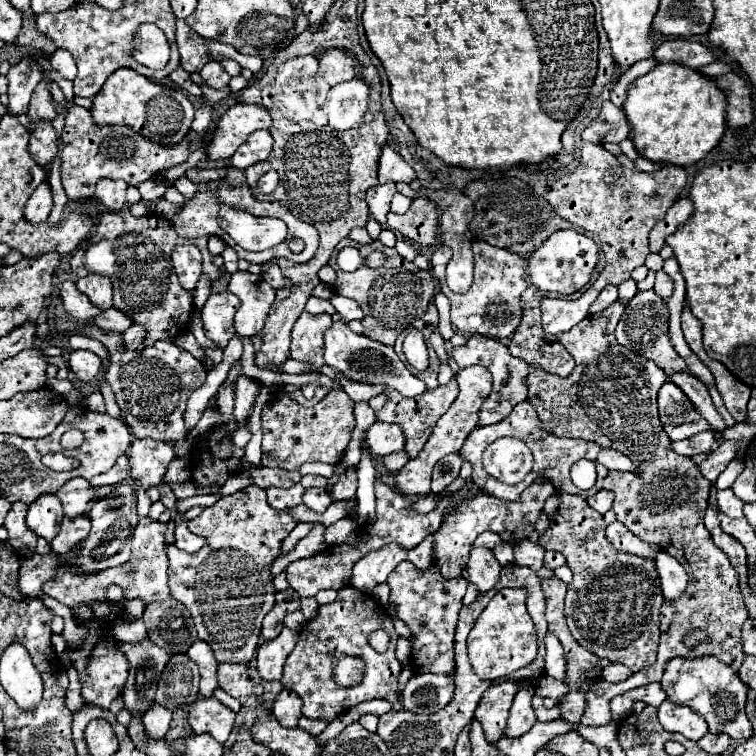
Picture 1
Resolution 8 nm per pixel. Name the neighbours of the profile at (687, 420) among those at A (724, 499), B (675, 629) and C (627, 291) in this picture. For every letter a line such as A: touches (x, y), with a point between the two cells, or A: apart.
A: apart
B: touches (658, 413)
C: apart

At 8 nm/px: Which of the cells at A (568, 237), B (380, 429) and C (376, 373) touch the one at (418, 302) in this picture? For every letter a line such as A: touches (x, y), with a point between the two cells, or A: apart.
A: touches (435, 278)
B: apart
C: touches (377, 340)

